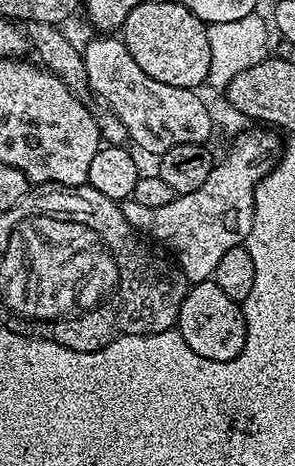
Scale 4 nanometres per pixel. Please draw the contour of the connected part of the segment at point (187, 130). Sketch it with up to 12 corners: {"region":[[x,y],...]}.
{"region":[[125,41],[83,48],[89,87],[143,151],[215,132],[194,89],[143,74]]}

